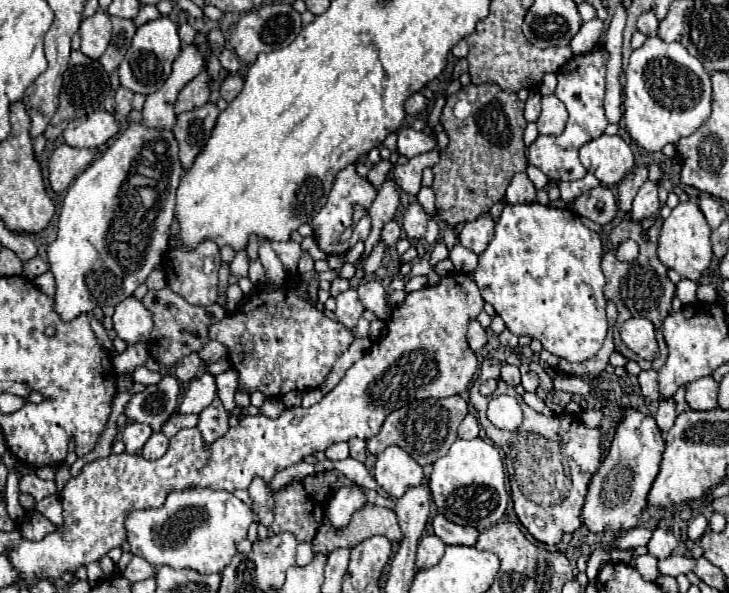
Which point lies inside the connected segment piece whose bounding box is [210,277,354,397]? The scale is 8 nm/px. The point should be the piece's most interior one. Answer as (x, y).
(278, 342)

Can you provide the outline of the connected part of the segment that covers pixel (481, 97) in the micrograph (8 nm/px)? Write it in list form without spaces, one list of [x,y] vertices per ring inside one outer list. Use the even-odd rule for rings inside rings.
[[[494,83],[468,85],[456,95],[448,97],[442,111],[442,125],[448,133],[448,147],[442,151],[440,161],[432,167],[434,173],[434,195],[438,217],[454,227],[456,223],[468,223],[482,217],[496,201],[500,201],[516,173],[526,171],[526,147],[522,141],[526,119],[524,103],[516,93],[508,93]],[[458,99],[468,99],[472,103],[472,117],[458,121],[452,107]]]

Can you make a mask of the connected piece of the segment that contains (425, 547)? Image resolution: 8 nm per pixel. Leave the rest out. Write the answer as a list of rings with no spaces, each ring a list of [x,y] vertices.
[[[426,535],[418,541],[418,555],[416,555],[416,567],[432,567],[438,563],[444,555],[446,545],[436,535]]]

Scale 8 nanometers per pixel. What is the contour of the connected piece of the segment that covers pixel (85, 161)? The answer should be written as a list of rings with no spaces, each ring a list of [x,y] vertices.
[[[60,145],[50,157],[50,187],[54,193],[62,193],[70,187],[70,183],[92,163],[92,149],[76,149],[68,145]]]

